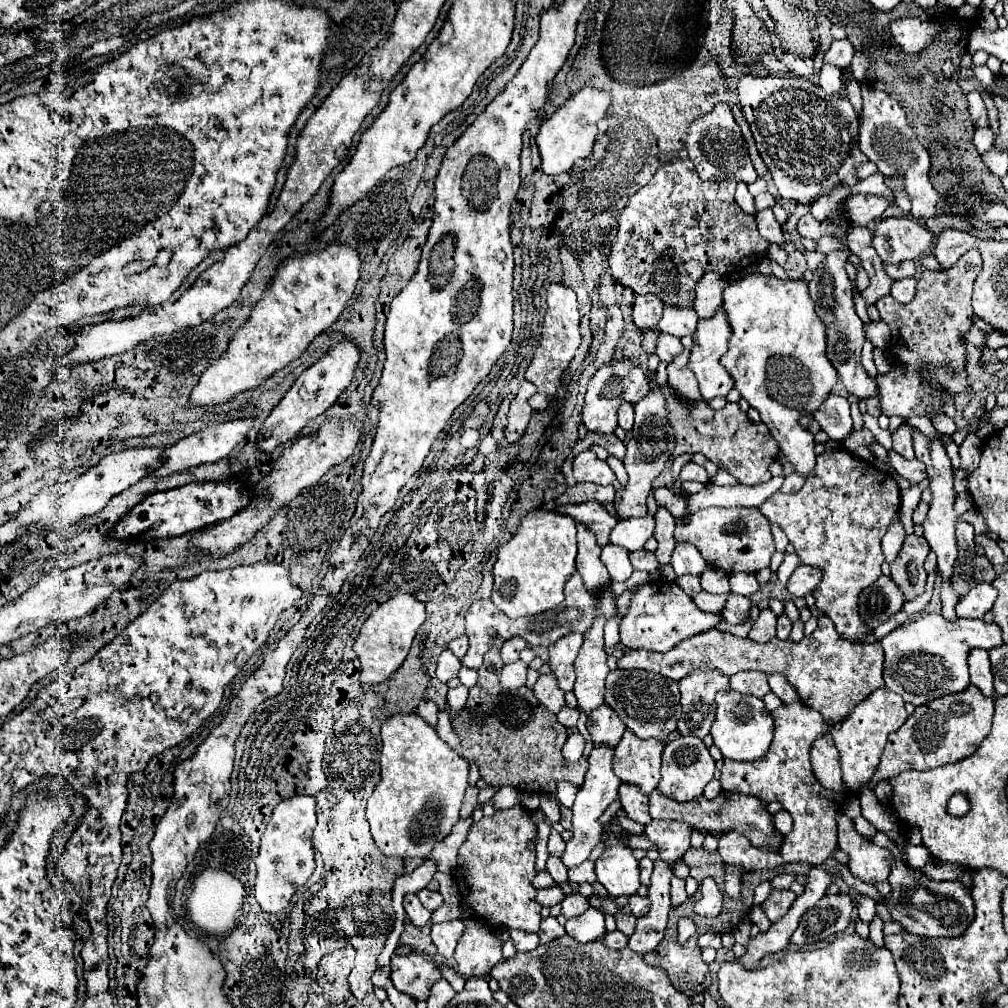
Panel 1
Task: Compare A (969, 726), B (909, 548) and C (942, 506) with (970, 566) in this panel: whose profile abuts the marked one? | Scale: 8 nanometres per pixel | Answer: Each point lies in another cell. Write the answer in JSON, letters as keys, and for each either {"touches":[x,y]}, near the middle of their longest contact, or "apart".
{"A":"apart","B":"apart","C":{"touches":[955,560]}}

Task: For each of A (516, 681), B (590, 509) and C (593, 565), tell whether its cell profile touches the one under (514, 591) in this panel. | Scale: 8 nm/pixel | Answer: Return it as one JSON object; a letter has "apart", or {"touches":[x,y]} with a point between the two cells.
{"A":"apart","B":{"touches":[566,514]},"C":{"touches":[577,546]}}

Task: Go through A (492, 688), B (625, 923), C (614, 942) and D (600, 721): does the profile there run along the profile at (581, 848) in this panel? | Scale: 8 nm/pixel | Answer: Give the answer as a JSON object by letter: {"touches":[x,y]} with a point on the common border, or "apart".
{"A":{"touches":[584,773]},"B":"apart","C":"apart","D":{"touches":[605,744]}}

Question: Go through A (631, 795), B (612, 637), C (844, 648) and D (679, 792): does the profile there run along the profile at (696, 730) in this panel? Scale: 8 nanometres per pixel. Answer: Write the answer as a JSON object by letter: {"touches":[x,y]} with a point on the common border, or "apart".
{"A":"apart","B":"apart","C":{"touches":[707,669]},"D":{"touches":[692,736]}}

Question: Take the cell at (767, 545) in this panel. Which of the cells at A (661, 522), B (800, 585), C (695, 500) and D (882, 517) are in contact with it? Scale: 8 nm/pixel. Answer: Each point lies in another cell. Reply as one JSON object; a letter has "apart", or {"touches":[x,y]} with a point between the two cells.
{"A":{"touches":[673,532]},"B":"apart","C":{"touches":[723,507]},"D":{"touches":[764,515]}}

